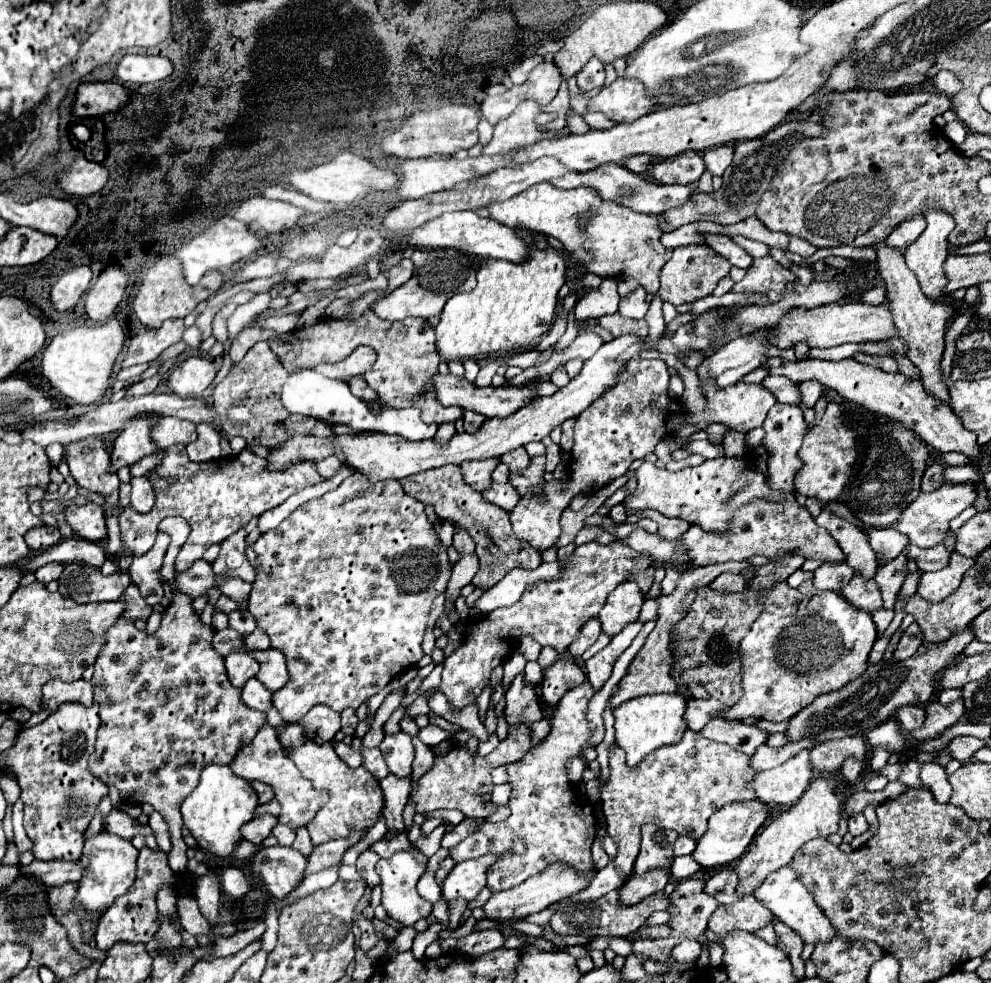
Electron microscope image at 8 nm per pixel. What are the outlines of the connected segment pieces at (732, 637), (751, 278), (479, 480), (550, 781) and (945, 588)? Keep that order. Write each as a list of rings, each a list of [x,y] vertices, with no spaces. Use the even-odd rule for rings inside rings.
[[[787,583],[775,585],[769,595],[759,595],[757,591],[745,589],[743,593],[715,593],[707,587],[695,591],[695,599],[687,609],[685,617],[673,625],[671,635],[675,635],[675,649],[669,647],[673,665],[671,671],[681,675],[679,679],[691,689],[695,699],[717,699],[723,705],[731,707],[741,697],[739,685],[739,643],[749,633],[755,619],[763,612],[776,613],[780,616],[794,615],[798,603],[804,596],[791,589]]]
[[[773,257],[753,259],[753,265],[747,269],[747,277],[735,283],[735,293],[763,293],[783,297],[789,283],[795,283],[797,275],[777,263]]]
[[[483,459],[483,461],[465,461],[461,465],[463,479],[477,491],[491,487],[491,473],[497,467],[497,459]]]
[[[585,681],[583,685],[571,689],[557,705],[555,715],[551,719],[551,733],[547,739],[533,747],[523,759],[507,765],[507,783],[511,785],[509,809],[511,815],[499,823],[485,823],[479,831],[469,835],[457,847],[451,849],[451,857],[455,863],[465,859],[475,859],[487,853],[501,855],[501,859],[491,867],[487,873],[487,887],[491,891],[505,891],[513,889],[533,877],[541,869],[547,869],[553,863],[569,863],[577,871],[585,873],[591,869],[591,843],[597,831],[597,819],[591,801],[571,787],[565,765],[571,757],[581,757],[583,747],[589,741],[589,727],[587,727],[587,703],[595,695],[595,689]],[[515,837],[523,837],[527,851],[523,855],[507,853],[511,841]]]
[[[951,553],[951,561],[947,567],[935,571],[935,573],[923,573],[919,581],[917,593],[925,597],[927,601],[939,603],[943,601],[949,593],[957,589],[957,583],[961,583],[963,575],[975,561],[969,557],[963,557],[959,553]]]

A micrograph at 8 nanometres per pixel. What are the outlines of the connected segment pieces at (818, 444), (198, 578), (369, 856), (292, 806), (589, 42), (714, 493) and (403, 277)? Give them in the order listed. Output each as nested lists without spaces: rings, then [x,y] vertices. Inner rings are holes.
[[[839,403],[827,405],[825,415],[819,421],[819,425],[813,427],[805,435],[799,457],[803,461],[803,467],[795,475],[795,489],[799,493],[803,493],[805,497],[821,499],[823,503],[835,501],[843,493],[845,485],[849,483],[849,477],[853,473],[853,465],[859,461],[857,433],[851,431],[849,425],[845,423],[843,405],[839,405]]]
[[[203,559],[197,561],[191,569],[187,569],[187,573],[177,571],[175,579],[175,585],[179,585],[179,589],[183,589],[183,593],[189,593],[191,597],[203,597],[211,587],[215,587],[213,569]]]
[[[363,851],[361,855],[359,855],[359,859],[357,859],[357,863],[355,863],[355,867],[357,867],[357,871],[359,871],[359,875],[367,881],[367,885],[373,889],[375,885],[379,885],[379,875],[377,875],[377,871],[375,871],[375,865],[377,865],[377,861],[379,861],[381,857],[377,855],[377,853],[373,853],[373,851]]]
[[[263,725],[263,729],[259,729],[259,733],[255,735],[255,741],[247,745],[247,749],[239,753],[239,757],[235,757],[235,761],[231,763],[231,769],[235,775],[247,781],[263,781],[271,785],[275,791],[275,799],[281,803],[279,823],[291,827],[293,831],[297,831],[299,827],[307,827],[327,801],[327,793],[325,791],[319,793],[317,789],[313,789],[313,785],[299,773],[297,765],[283,753],[277,733],[271,725]]]
[[[605,3],[599,9],[595,9],[593,15],[585,17],[585,21],[579,25],[575,33],[565,37],[565,47],[555,55],[555,65],[561,71],[562,82],[556,97],[551,103],[542,108],[543,111],[555,111],[557,118],[541,127],[543,131],[560,130],[566,125],[566,113],[570,107],[570,92],[567,80],[577,75],[591,57],[597,57],[601,63],[613,63],[619,57],[631,55],[655,29],[663,27],[667,21],[667,13],[653,5],[653,3]]]
[[[711,459],[697,467],[685,467],[677,473],[659,469],[653,463],[643,463],[637,469],[637,489],[633,497],[623,501],[627,509],[655,509],[665,517],[679,517],[691,525],[699,525],[705,531],[725,531],[737,507],[743,507],[753,497],[777,499],[779,493],[765,485],[765,475],[757,471],[745,459]],[[735,493],[735,501],[731,495]]]
[[[401,259],[395,267],[391,267],[391,271],[389,271],[389,285],[387,285],[387,289],[377,291],[379,299],[381,299],[381,297],[385,297],[387,293],[395,291],[397,287],[405,285],[405,283],[413,277],[413,271],[415,271],[415,265],[413,265],[413,261],[411,261],[411,259]]]

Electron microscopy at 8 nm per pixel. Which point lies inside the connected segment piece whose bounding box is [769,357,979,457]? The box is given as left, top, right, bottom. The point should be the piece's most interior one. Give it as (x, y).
(891, 394)

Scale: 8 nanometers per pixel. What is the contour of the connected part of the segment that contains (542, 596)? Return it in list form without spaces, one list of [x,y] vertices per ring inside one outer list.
[[[617,539],[611,545],[599,545],[595,541],[585,543],[577,547],[569,559],[559,563],[561,579],[535,583],[525,589],[515,605],[467,619],[463,643],[445,659],[443,679],[439,683],[439,691],[447,695],[455,707],[463,709],[477,701],[481,691],[489,685],[491,671],[513,655],[519,637],[523,635],[533,637],[541,647],[553,647],[557,653],[565,653],[577,639],[581,627],[599,615],[605,597],[619,583],[627,581],[629,573],[643,573],[653,561],[647,553],[637,553],[623,539]]]

